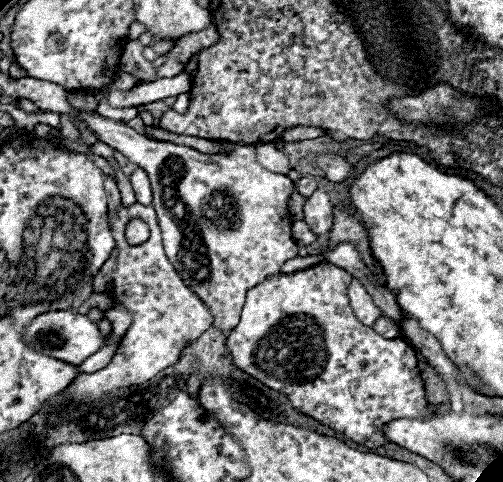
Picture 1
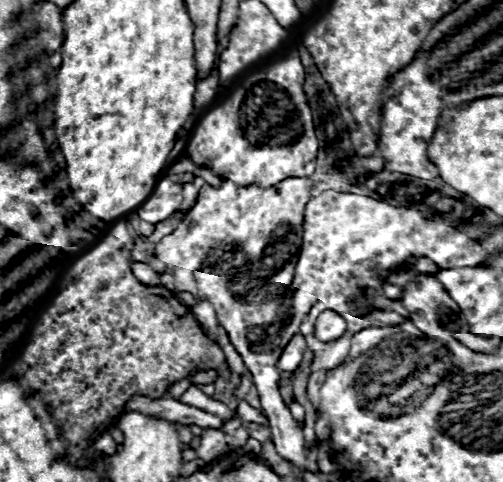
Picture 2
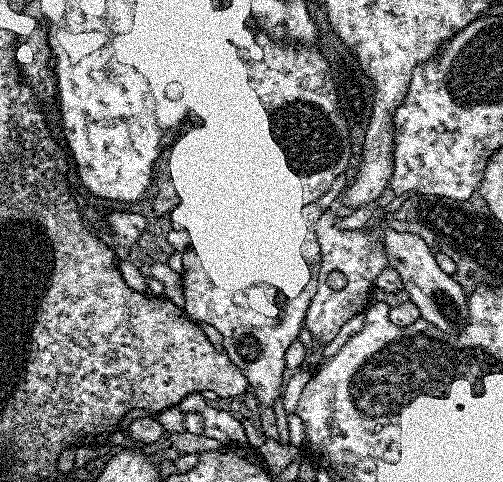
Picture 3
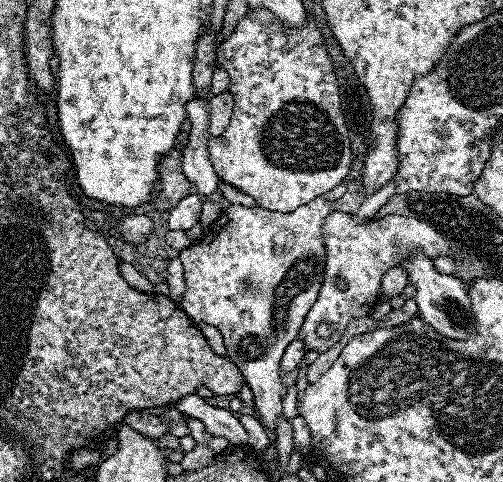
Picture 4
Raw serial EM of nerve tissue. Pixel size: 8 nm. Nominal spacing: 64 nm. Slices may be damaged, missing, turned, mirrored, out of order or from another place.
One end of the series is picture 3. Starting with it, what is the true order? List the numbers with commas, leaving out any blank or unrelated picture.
3, 4, 1, 2

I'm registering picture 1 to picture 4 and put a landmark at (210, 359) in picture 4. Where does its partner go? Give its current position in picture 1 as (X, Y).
(195, 129)

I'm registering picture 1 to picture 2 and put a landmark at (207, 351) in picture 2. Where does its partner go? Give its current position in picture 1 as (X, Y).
(200, 124)

